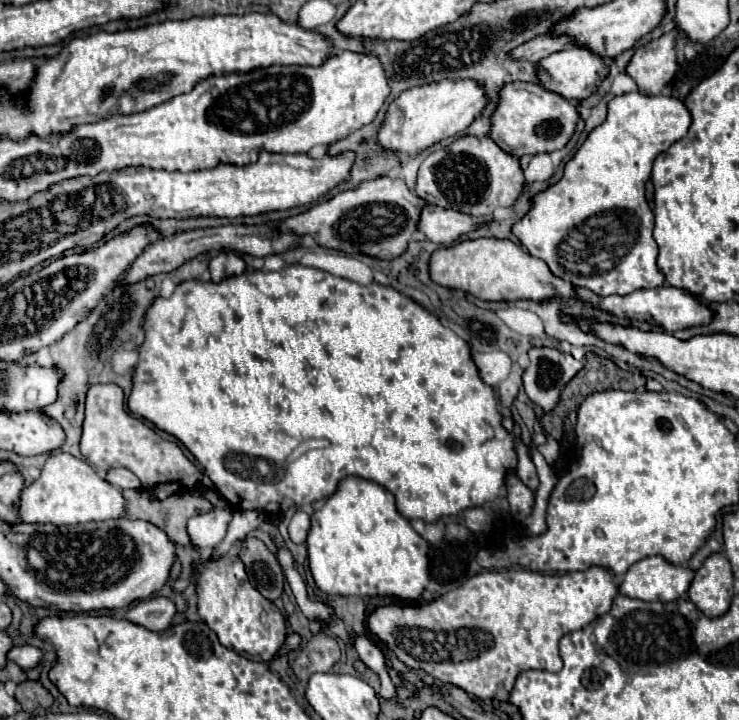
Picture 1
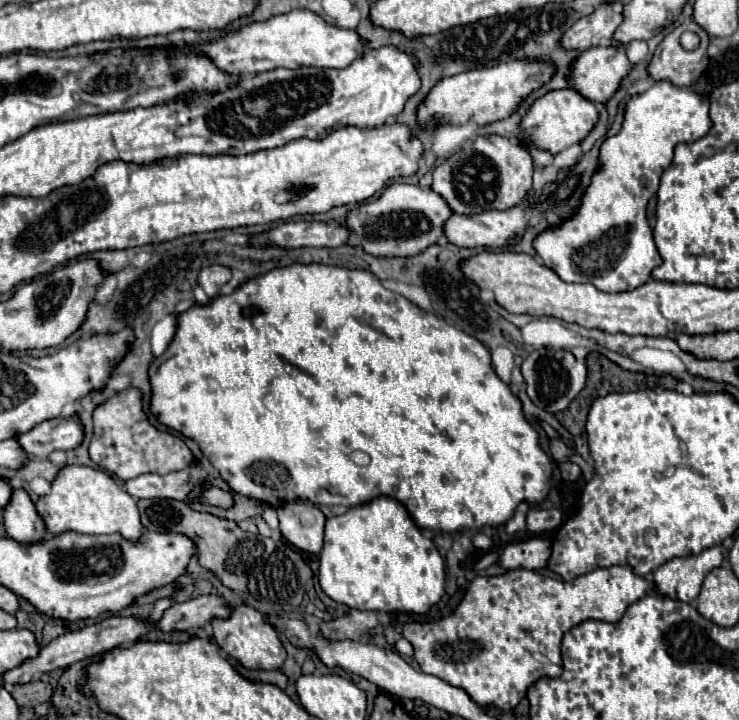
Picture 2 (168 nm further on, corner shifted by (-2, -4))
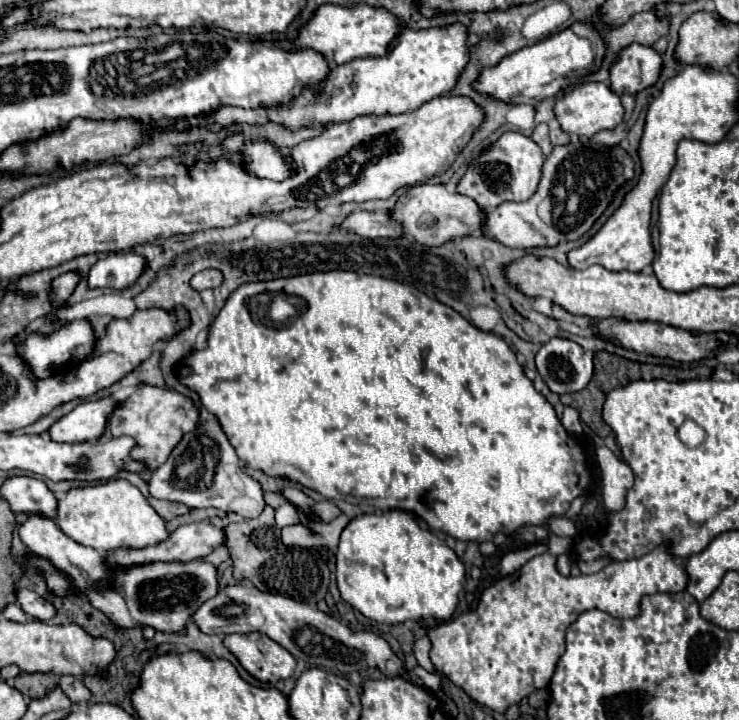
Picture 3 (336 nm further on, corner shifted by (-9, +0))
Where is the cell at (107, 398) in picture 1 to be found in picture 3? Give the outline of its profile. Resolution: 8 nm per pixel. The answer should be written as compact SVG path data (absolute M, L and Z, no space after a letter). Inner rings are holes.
M142 384L132 396L128 396L114 408L108 420L108 430L114 438L132 436L136 440L136 446L134 450L130 450L130 456L136 462L142 462L144 466L150 466L150 470L154 470L162 466L162 462L166 462L174 446L182 440L186 432L194 430L196 424L198 424L198 410L186 396L174 390Z

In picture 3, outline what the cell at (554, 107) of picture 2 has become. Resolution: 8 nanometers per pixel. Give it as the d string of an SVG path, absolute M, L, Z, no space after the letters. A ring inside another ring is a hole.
M588 82L588 84L576 86L572 92L558 98L556 106L554 106L554 114L556 114L556 120L560 122L560 126L566 134L590 138L600 130L612 130L614 126L618 126L622 122L624 108L620 104L620 96L614 94L606 84Z

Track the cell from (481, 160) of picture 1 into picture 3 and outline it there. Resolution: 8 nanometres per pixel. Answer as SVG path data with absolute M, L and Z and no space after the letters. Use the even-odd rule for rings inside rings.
M508 130L476 158L476 164L466 168L456 186L456 192L472 198L484 210L494 210L502 202L524 202L536 192L542 164L544 154L540 146L528 136Z

